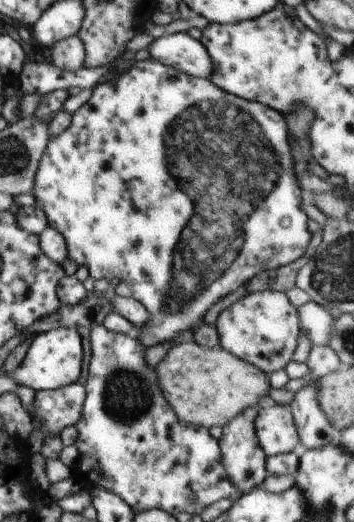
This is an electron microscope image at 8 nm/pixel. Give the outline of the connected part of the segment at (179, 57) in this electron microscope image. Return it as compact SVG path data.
M188 33L162 36L150 46L150 57L192 77L211 80L215 65L206 48Z

